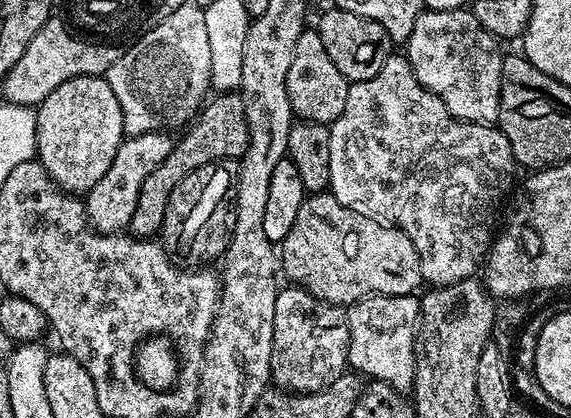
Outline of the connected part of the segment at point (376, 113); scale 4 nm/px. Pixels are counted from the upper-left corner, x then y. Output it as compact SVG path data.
M404 54L388 56L382 70L378 70L378 74L374 74L374 78L349 83L346 106L342 109L342 114L338 114L338 118L333 120L330 125L330 182L328 183L330 195L342 206L346 206L358 214L391 224L393 228L401 228L410 238L410 242L418 254L420 279L428 286L462 282L473 279L477 275L476 267L479 264L481 267L485 263L488 249L492 247L494 239L492 223L496 220L496 207L503 202L504 195L507 194L508 187L512 184L512 168L514 169L514 161L506 134L502 134L499 127L490 124L471 124L468 120L460 120L457 116L452 116L439 97L428 92L419 84L419 80L415 77L414 70L408 64L408 58Z

